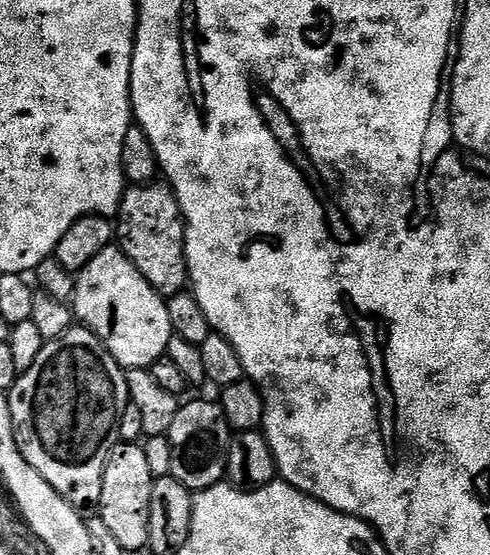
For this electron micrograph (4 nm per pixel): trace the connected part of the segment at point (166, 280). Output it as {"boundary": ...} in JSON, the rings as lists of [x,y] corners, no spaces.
{"boundary":[[[165,183],[127,187],[116,217],[116,244],[162,297],[187,291],[186,222],[174,192]]]}

